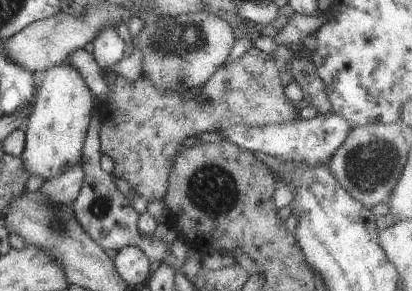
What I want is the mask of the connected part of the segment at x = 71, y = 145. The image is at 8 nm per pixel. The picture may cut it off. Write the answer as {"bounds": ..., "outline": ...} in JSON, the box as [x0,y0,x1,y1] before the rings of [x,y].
{"bounds":[18,62,95,181],"outline":[[[65,62],[39,73],[37,82],[35,101],[23,128],[24,148],[18,156],[29,175],[37,175],[45,181],[80,163],[83,140],[95,103],[94,95],[80,73]]]}

